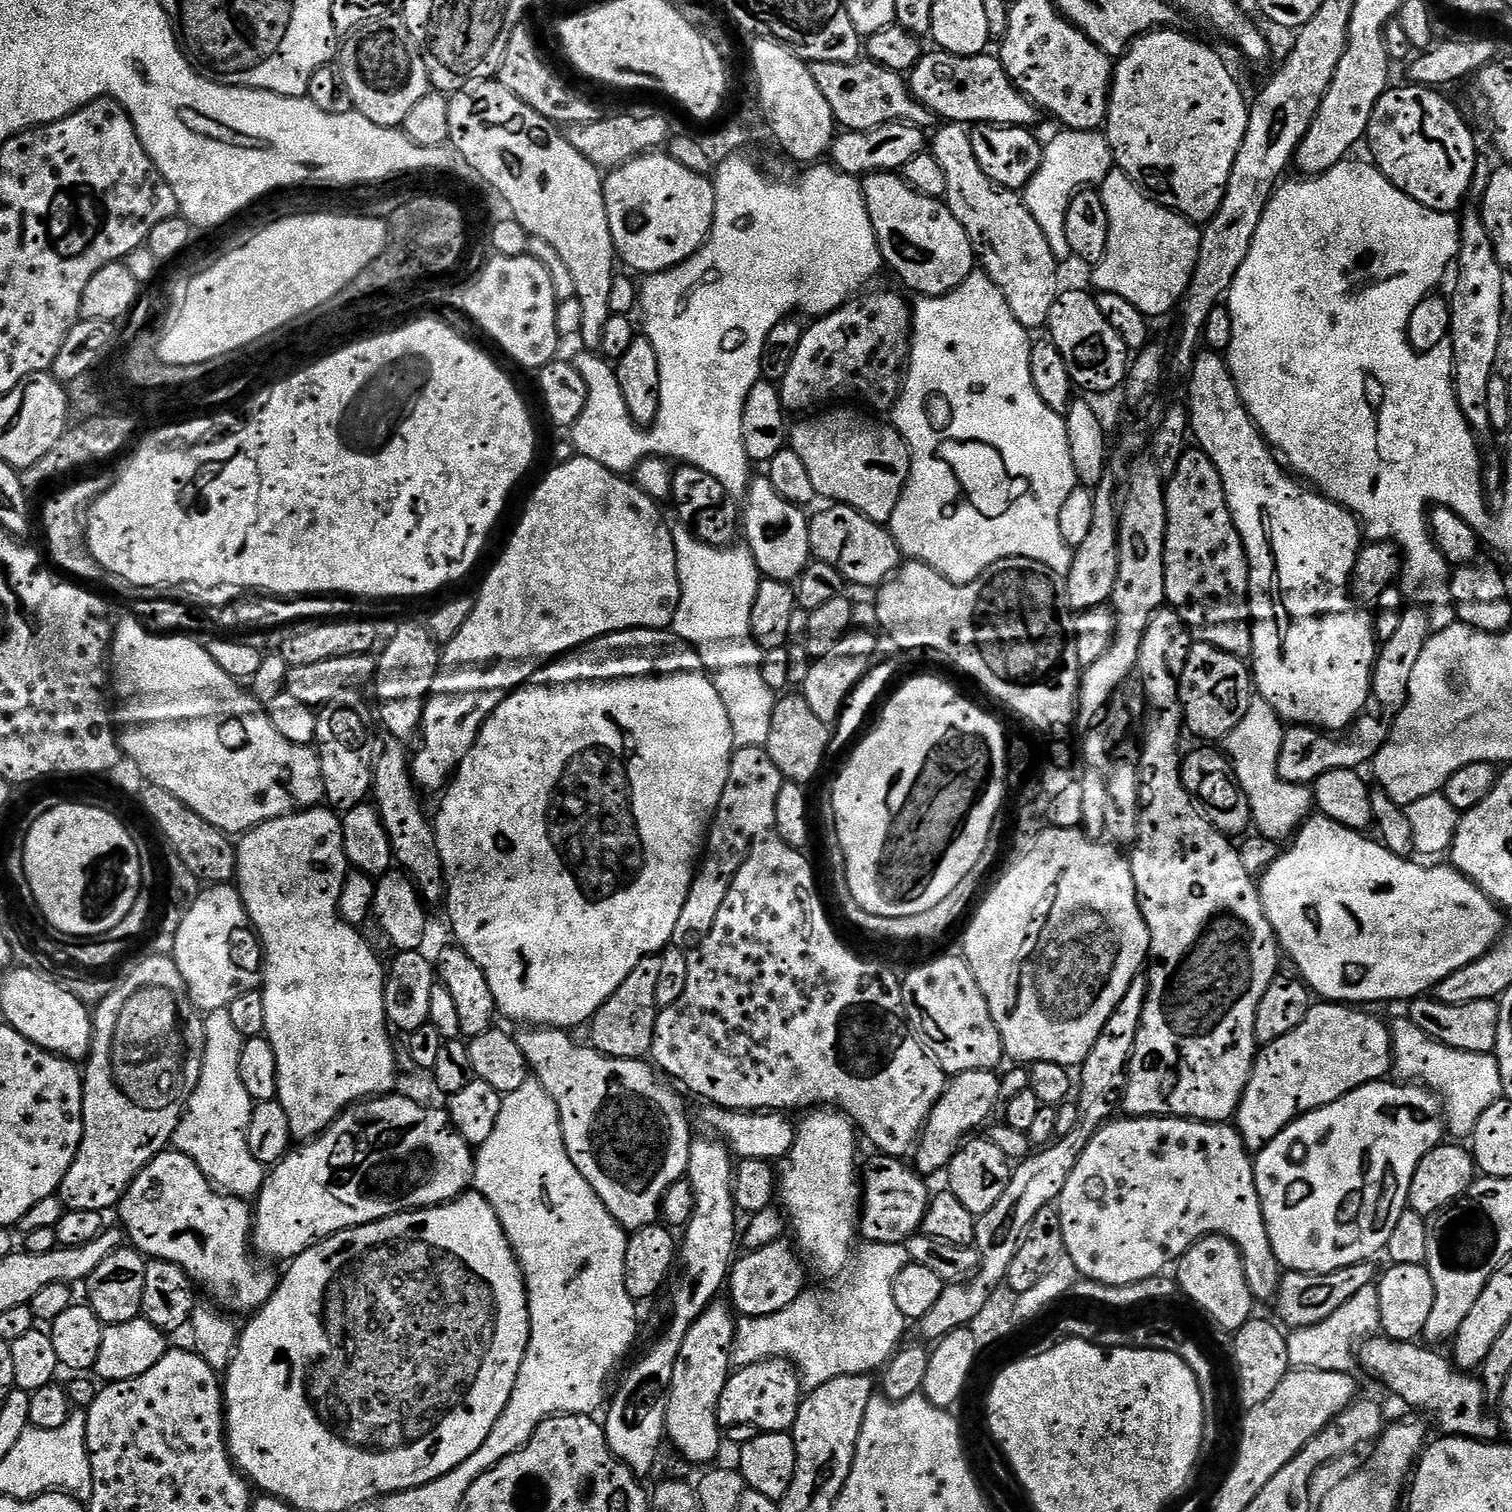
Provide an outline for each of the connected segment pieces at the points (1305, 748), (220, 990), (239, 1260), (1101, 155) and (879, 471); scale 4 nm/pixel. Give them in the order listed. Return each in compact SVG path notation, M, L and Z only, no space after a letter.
M1420 606L1405 607L1402 622L1398 622L1398 634L1383 641L1376 658L1376 668L1372 671L1372 695L1366 711L1356 719L1347 734L1329 734L1319 728L1292 726L1282 738L1282 750L1278 758L1278 772L1286 782L1315 785L1322 774L1330 770L1350 768L1360 770L1371 765L1372 760L1382 750L1398 714L1408 697L1410 673L1422 654L1430 635L1428 612Z
M231 883L214 884L201 891L200 897L192 903L178 926L171 957L186 982L194 1006L199 1008L201 1013L207 1014L219 1008L227 1008L230 1002L234 1002L234 998L238 998L238 994L255 992L261 987L264 954L260 937L256 935L252 920L248 917L248 911L240 897L239 887Z
M159 1152L134 1178L120 1200L119 1212L131 1247L153 1260L182 1266L193 1285L225 1313L255 1314L276 1293L278 1272L267 1268L254 1251L254 1212L249 1201L217 1190L186 1154Z
M1064 128L1043 145L1044 157L1028 185L1022 190L1024 205L1034 214L1034 222L1042 226L1050 250L1054 250L1057 261L1064 262L1072 256L1070 242L1066 242L1066 214L1076 193L1098 186L1112 173L1114 161L1112 147L1103 131L1087 132L1077 128Z
M836 406L797 419L800 421L790 428L790 447L802 458L817 497L825 496L828 499L825 501L845 504L866 518L887 525L894 506L898 506L898 498L902 498L912 465L912 451L895 426L888 422L879 424L863 414L868 415L848 406Z

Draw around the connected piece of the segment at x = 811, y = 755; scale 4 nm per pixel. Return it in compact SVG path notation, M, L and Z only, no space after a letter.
M790 693L781 695L776 701L771 718L770 738L764 747L787 781L804 786L819 772L831 745L832 732L829 725L822 722L814 710L811 710L803 693Z

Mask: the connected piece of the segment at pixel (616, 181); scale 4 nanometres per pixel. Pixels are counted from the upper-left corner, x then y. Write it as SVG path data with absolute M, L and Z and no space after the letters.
M657 150L645 155L634 158L630 162L626 162L621 168L613 168L603 177L604 181L604 201L606 202L606 218L610 222L610 234L612 241L616 247L616 255L619 263L624 264L633 273L651 274L654 272L665 272L674 266L678 266L682 262L686 262L686 258L690 258L702 247L704 241L708 239L709 233L712 232L712 223L714 222L714 194L716 193L716 185L708 176L699 176L694 170L686 170L686 166L674 162L674 158L670 158L663 151Z

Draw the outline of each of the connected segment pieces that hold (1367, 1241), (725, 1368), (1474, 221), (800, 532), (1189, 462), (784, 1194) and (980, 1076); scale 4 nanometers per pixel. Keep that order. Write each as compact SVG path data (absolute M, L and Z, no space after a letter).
M1377 1082L1367 1084L1342 1098L1338 1102L1327 1104L1321 1108L1315 1108L1286 1125L1278 1134L1278 1138L1271 1140L1267 1146L1260 1149L1254 1156L1256 1169L1256 1189L1260 1205L1264 1211L1264 1221L1270 1234L1270 1246L1278 1258L1281 1269L1290 1272L1313 1272L1314 1274L1330 1274L1334 1270L1342 1270L1354 1266L1363 1260L1372 1260L1376 1255L1383 1253L1390 1242L1390 1233L1398 1223L1398 1218L1408 1208L1408 1195L1410 1194L1410 1182L1414 1178L1414 1170L1439 1144L1445 1143L1446 1121L1444 1118L1444 1105L1439 1096L1430 1088L1423 1087L1415 1082Z
M714 1302L690 1326L682 1350L678 1350L678 1362L674 1362L674 1378L668 1391L666 1410L666 1436L680 1455L697 1466L708 1466L720 1452L722 1429L716 1411L718 1398L726 1386L732 1363L732 1343L736 1333L734 1312L727 1303Z
M1468 212L1460 220L1460 255L1456 289L1450 295L1452 305L1452 385L1456 387L1458 406L1473 432L1483 434L1492 428L1487 404L1490 378L1497 371L1500 335L1504 332L1504 279L1506 273L1494 254L1490 234L1484 228L1481 213Z
M757 475L749 483L748 491L742 500L742 536L748 539L745 540L746 546L752 551L752 557L758 566L761 577L795 582L799 580L804 567L813 559L810 550L809 517L804 516L804 512L805 509L801 505L786 502L786 498L782 498L782 494L778 494L778 490L774 490L767 475Z
M1192 446L1182 454L1182 462L1178 462L1178 470L1174 470L1174 474L1167 481L1164 489L1164 497L1166 498L1166 538L1164 539L1164 577L1166 578L1166 586L1164 587L1164 598L1167 607L1172 608L1180 617L1189 632L1201 644L1209 644L1218 650L1226 650L1226 654L1234 654L1241 658L1248 658L1252 655L1252 611L1248 605L1248 595L1250 594L1250 574L1248 573L1248 559L1246 558L1246 550L1242 538L1238 534L1238 530L1232 521L1232 515L1228 509L1228 495L1224 493L1222 486L1222 478L1218 474L1218 470L1214 466L1214 462L1210 462L1210 458L1205 452L1200 451L1199 447Z
M812 1110L805 1116L808 1117L798 1124L794 1154L785 1163L786 1176L783 1172L779 1177L778 1196L781 1201L784 1199L791 1231L793 1228L800 1239L799 1251L810 1264L812 1259L822 1275L839 1277L849 1267L854 1252L852 1239L858 1236L858 1205L862 1200L858 1168L856 1172L858 1132L839 1110Z
M981 1070L953 1075L944 1093L938 1098L934 1110L928 1115L924 1130L914 1145L916 1171L925 1178L931 1178L935 1172L943 1173L952 1157L960 1151L962 1141L972 1134L967 1132L972 1132L979 1124L986 1123L988 1115L1000 1103L1000 1076L995 1071Z

